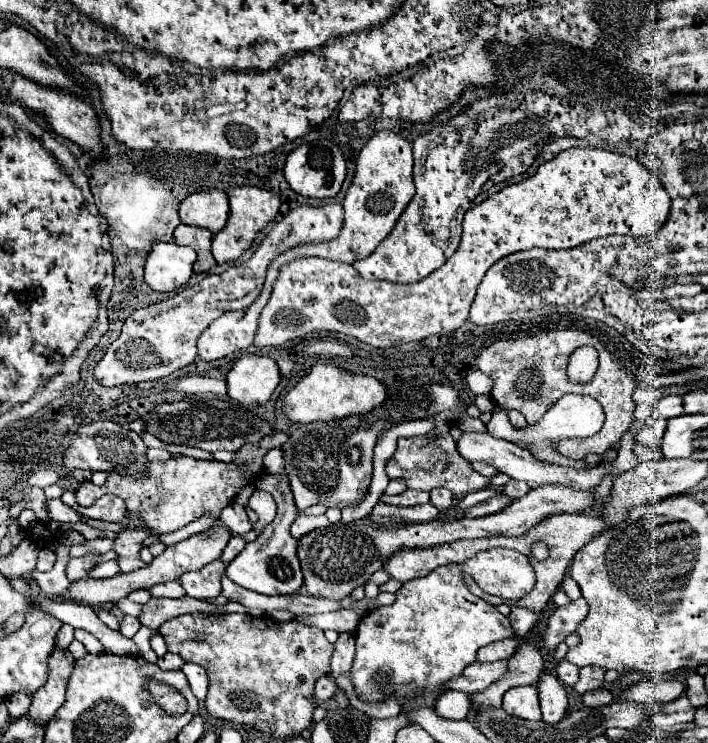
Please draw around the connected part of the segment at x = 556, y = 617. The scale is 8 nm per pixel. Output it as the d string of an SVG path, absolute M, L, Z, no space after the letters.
M583 598L569 602L567 606L555 608L541 634L541 644L549 652L553 652L557 648L557 644L565 640L567 634L577 630L577 626L585 620L585 616L587 616L587 602Z

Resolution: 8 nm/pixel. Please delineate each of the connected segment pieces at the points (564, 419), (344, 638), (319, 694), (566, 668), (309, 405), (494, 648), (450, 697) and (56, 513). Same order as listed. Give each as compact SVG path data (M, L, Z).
M565 394L563 398L557 400L557 404L547 410L543 414L543 418L533 424L533 426L525 426L521 430L517 430L515 426L511 426L509 418L507 418L507 412L503 408L495 408L493 410L493 416L491 420L487 422L487 432L497 436L497 438L503 438L503 440L509 440L525 450L529 450L533 454L533 458L541 460L541 462L549 462L549 464L561 464L561 466L571 466L569 462L573 460L567 460L563 458L559 452L557 452L557 442L565 440L565 438L585 438L585 436L593 436L599 432L599 426L603 426L603 420L605 420L605 414L601 410L601 404L589 396L581 396L581 394Z
M351 632L339 634L339 640L335 642L335 652L331 656L331 676L337 678L343 672L351 670L351 662L355 656L355 638Z
M319 676L317 684L315 684L315 694L313 694L313 700L319 704L323 700L329 700L333 694L335 694L337 686L333 682L331 676Z
M559 662L557 666L557 678L561 684L565 684L567 688L573 688L577 684L577 674L579 674L579 668L569 664L569 662Z
M317 362L307 376L301 378L293 386L293 390L287 392L283 400L283 412L289 420L307 424L313 420L335 420L335 418L345 418L349 414L361 414L367 410L373 410L385 400L385 386L373 378L373 376L363 376L363 374L351 374L339 366Z
M507 638L507 640L487 644L477 652L477 660L481 660L481 662L485 662L485 660L505 660L505 658L515 654L517 646L519 646L519 638Z
M445 690L435 704L435 712L445 720L463 720L471 712L471 696L465 692Z
M47 500L47 520L59 524L77 524L81 518L75 510L65 506L61 500Z

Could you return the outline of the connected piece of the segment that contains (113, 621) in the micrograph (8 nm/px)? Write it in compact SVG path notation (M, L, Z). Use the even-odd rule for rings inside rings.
M95 608L95 614L101 618L103 624L107 624L107 626L113 628L113 630L119 630L119 626L121 626L121 618L119 618L115 612L105 610L105 608Z

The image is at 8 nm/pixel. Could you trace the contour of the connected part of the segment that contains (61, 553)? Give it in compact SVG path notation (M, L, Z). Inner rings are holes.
M59 544L55 554L57 554L57 562L49 572L33 570L33 574L29 574L29 578L33 578L45 594L65 596L69 586L71 586L71 580L65 578L65 568L67 568L67 562L69 562L69 546Z

